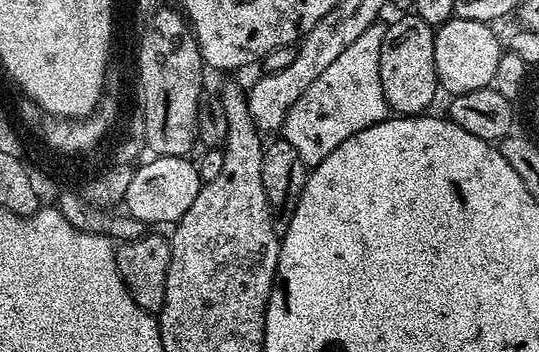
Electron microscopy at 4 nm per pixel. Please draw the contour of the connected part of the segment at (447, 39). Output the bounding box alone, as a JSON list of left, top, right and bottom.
[434,16,504,94]

